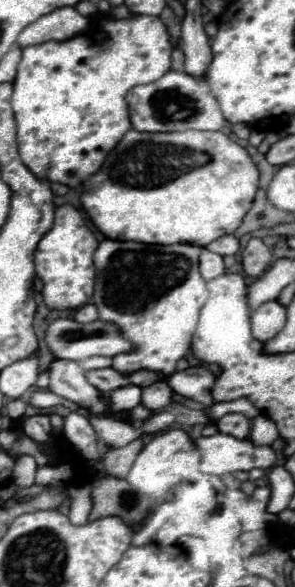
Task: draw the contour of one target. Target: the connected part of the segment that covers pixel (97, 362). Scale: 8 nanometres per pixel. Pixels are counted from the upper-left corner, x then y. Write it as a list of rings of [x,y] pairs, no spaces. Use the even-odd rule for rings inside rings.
[[[90,357],[90,359],[82,361],[80,365],[82,365],[82,369],[86,369],[86,371],[94,371],[94,369],[112,367],[112,359],[110,359],[110,357]]]

